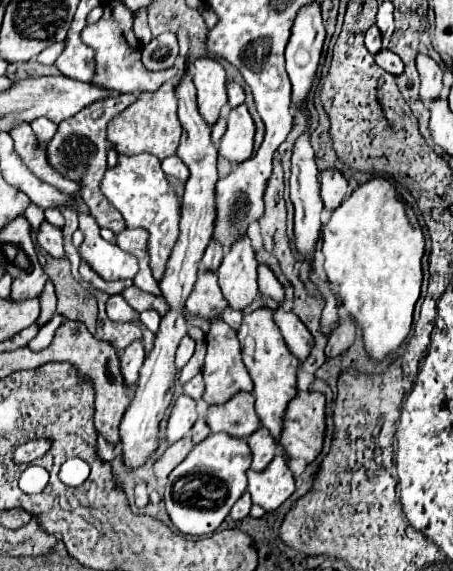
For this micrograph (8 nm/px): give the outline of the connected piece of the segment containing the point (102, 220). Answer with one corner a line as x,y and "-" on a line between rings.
128,93
128,95
110,95
104,101
94,101
92,105
84,107
74,117
64,119
58,125
58,133
48,143
48,161
50,161
50,165
58,173
62,173
64,177
80,179
84,183
84,187
80,189
80,195
82,195
82,201
88,205
90,215
96,219
96,223
100,227
106,227
106,229
114,231
116,235
120,231
124,231
124,219
114,209
114,205
104,197
104,193
100,193
100,177
106,171
106,153
108,153
106,125
116,113
120,113
122,109
132,105
136,101
136,97
138,97
136,93

